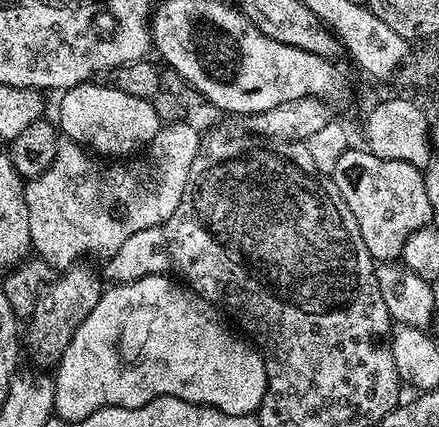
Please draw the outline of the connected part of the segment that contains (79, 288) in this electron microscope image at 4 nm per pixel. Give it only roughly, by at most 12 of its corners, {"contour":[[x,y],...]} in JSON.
{"contour":[[84,266],[47,288],[25,328],[36,369],[58,365],[104,285]]}

